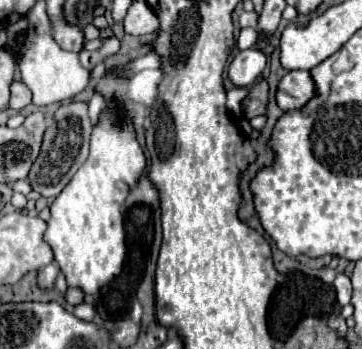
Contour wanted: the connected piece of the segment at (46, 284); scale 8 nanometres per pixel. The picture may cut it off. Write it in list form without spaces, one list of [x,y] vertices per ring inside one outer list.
[[[48,264],[48,266],[40,268],[40,270],[38,270],[38,278],[36,278],[38,288],[40,288],[40,290],[54,290],[56,276],[58,276],[56,264]]]

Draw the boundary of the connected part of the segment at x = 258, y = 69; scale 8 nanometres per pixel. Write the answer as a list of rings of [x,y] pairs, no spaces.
[[[242,50],[228,66],[228,80],[238,88],[252,86],[266,68],[266,56],[260,50]]]

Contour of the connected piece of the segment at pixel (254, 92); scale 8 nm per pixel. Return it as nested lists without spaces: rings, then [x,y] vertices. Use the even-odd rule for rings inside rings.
[[[262,80],[248,90],[246,100],[242,102],[242,112],[250,120],[254,116],[266,114],[266,104],[268,104],[268,84],[266,80]]]

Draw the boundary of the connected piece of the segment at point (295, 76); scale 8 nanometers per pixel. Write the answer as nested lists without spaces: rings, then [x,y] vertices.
[[[292,70],[288,72],[276,90],[276,104],[288,112],[302,108],[312,96],[316,96],[314,80],[308,70]]]

